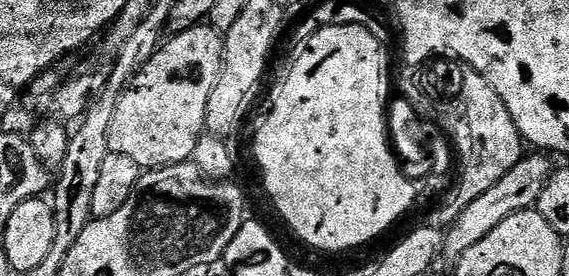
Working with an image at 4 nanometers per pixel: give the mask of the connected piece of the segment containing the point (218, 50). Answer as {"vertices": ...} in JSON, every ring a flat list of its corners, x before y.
{"vertices":[[199,24,187,30,177,31,170,37,163,41,157,52,148,60,148,64,144,64,120,96,108,132,109,153,136,160,136,164,142,167,143,171,158,170,162,166,191,161,197,140,206,128,208,96,212,96,212,88,216,88,216,80,222,71,224,35,213,26]]}

